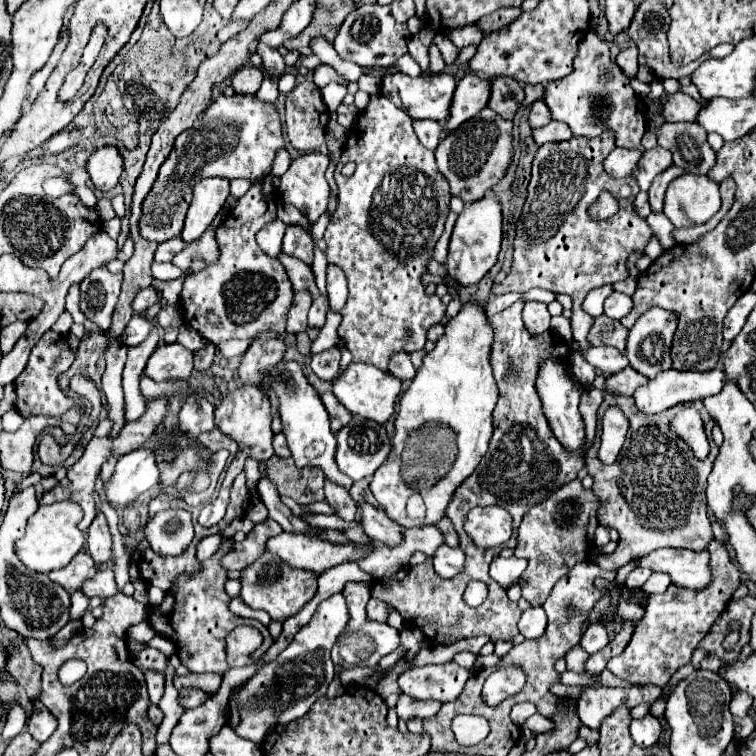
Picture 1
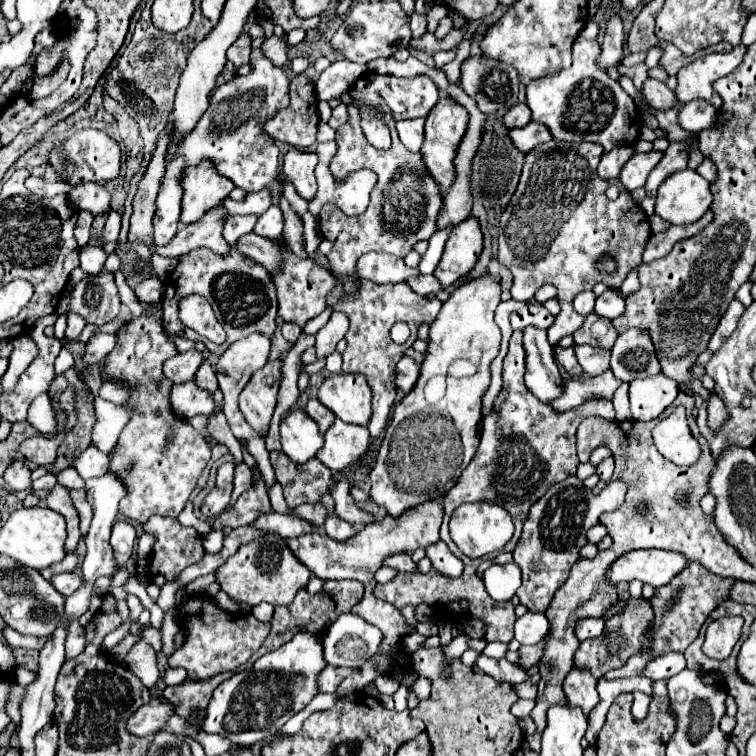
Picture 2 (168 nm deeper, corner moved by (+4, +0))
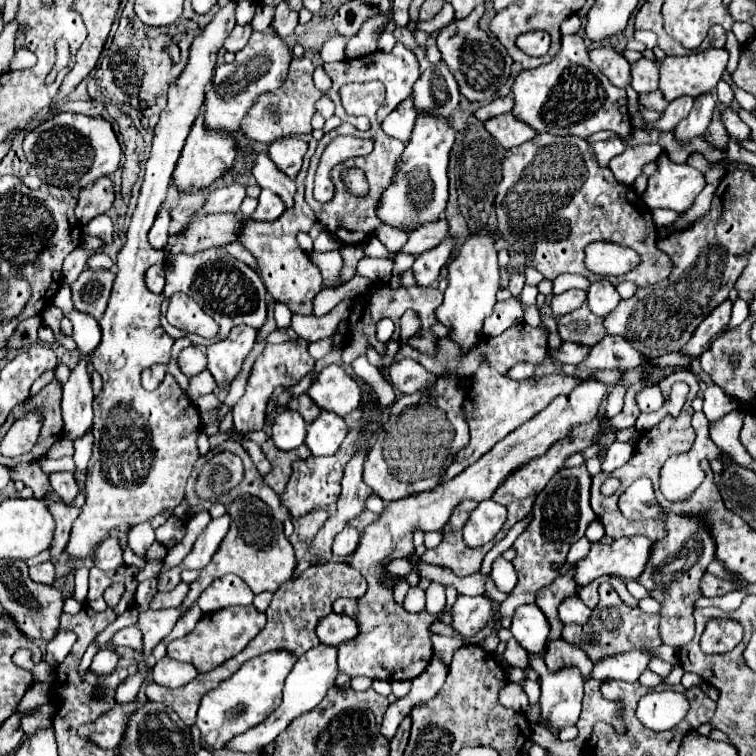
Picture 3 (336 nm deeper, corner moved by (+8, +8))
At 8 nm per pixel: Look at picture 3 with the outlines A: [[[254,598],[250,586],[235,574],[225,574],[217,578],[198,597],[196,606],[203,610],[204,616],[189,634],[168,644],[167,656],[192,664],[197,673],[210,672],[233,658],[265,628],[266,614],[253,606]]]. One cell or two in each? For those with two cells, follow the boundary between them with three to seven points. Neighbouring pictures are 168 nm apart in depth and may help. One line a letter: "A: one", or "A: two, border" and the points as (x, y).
A: two, border (252, 604), (229, 605), (222, 609), (205, 613)

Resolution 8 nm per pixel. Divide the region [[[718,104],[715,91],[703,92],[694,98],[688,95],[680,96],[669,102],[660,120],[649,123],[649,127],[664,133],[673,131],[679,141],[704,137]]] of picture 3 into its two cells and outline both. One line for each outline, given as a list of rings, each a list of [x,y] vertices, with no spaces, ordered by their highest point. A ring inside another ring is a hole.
[[[715,91],[703,92],[695,96],[690,113],[674,128],[673,132],[677,140],[688,141],[697,136],[704,137],[718,104]]]
[[[688,95],[680,96],[669,102],[663,111],[662,117],[656,123],[649,123],[649,127],[654,130],[662,130],[664,133],[674,131],[685,116],[688,116],[693,105],[693,98]]]

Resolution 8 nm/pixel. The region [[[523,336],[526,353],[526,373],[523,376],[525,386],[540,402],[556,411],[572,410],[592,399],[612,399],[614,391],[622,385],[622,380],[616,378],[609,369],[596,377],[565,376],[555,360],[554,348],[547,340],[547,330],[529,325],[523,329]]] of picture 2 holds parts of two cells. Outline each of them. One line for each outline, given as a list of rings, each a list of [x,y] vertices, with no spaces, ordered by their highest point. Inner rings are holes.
[[[535,325],[523,329],[526,353],[526,388],[540,402],[549,405],[564,393],[565,374],[555,360],[552,345],[547,340],[547,330]]]
[[[605,370],[600,376],[565,376],[564,393],[549,406],[556,411],[572,410],[592,399],[612,399],[614,391],[622,385],[622,380],[614,376],[612,370]]]

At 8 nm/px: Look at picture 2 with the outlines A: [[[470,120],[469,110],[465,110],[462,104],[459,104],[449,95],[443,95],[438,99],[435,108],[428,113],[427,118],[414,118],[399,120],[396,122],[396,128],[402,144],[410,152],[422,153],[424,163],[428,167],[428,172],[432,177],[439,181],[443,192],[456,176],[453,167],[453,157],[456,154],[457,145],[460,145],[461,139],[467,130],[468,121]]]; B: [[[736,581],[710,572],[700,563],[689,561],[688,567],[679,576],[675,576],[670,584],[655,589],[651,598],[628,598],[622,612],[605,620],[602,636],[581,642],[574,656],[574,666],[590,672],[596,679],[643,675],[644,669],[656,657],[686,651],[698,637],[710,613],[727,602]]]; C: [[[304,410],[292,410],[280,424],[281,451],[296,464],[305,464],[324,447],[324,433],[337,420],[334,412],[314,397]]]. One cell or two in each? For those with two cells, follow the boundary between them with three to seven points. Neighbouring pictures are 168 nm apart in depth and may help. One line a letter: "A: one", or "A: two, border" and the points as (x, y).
A: two, border (425, 119), (424, 136), (420, 150)
B: two, border (649, 599), (652, 617), (646, 631), (646, 643), (622, 665), (610, 669), (605, 676)
C: two, border (306, 411), (316, 422), (319, 431), (323, 435)

